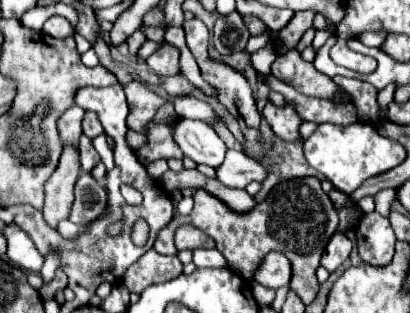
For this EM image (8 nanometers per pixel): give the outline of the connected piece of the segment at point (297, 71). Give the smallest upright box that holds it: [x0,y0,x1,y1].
[271,49,345,99]

